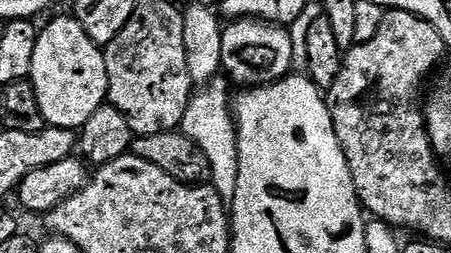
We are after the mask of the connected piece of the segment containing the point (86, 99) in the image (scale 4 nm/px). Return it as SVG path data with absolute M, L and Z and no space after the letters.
M68 16L55 18L46 29L44 26L38 32L35 55L31 59L29 80L35 87L35 95L39 98L39 109L43 111L46 126L77 131L87 123L87 119L91 119L91 115L95 115L95 111L99 111L101 105L106 104L109 96L109 80L102 46L94 43L91 35L87 35L87 31L83 31L76 16Z

